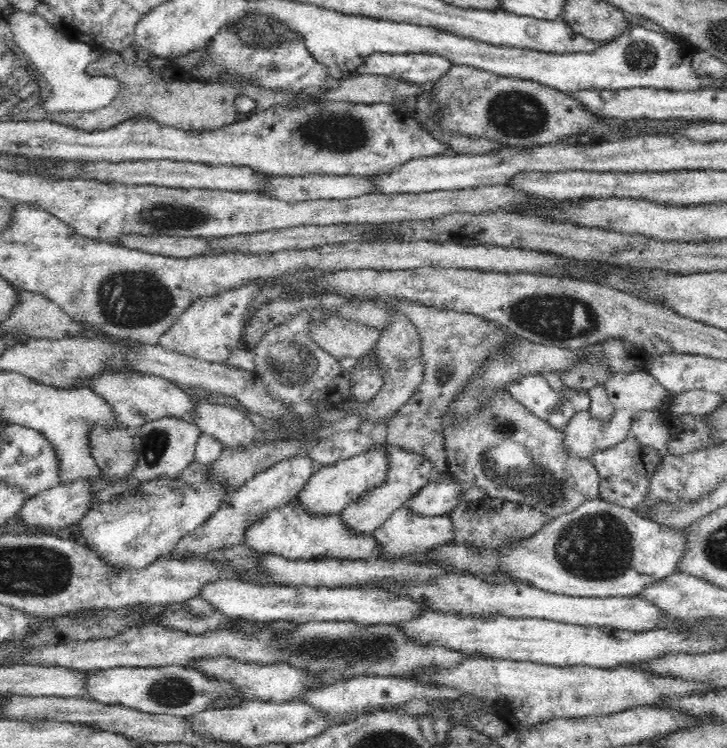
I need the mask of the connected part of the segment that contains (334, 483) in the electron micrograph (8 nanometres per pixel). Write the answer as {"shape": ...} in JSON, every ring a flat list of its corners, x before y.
{"shape":[[375,444,361,454,346,457,332,465,325,465,309,478,308,484,297,494,310,514,341,514,354,500,358,500,367,490,378,488,386,482,389,469,390,444]]}

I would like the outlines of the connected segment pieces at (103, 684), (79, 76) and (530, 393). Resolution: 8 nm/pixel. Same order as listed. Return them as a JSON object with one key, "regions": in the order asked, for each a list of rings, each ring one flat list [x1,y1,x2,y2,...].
{"regions":[[[188,666,120,667,88,673,86,678,88,698,105,705,122,705,148,714,169,714,186,717,206,710,217,699,239,695,236,687,220,679,209,679]],[[15,10,14,14,9,16,8,21,14,42,22,50,21,54,51,86,51,95,44,101,44,108,48,112,91,113,92,110,108,106,112,99,116,98,116,94,120,90,120,81,115,76,87,74,87,66,103,55,102,50,64,36,36,13]],[[529,375,512,380,506,389,514,400,521,402,537,417,542,417,558,430,564,430,574,414,590,408,590,396,586,391,562,386,559,382,548,380,544,375]]]}

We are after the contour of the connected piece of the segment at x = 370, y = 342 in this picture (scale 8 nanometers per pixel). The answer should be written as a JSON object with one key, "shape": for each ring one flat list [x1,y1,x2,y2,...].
{"shape":[[330,318,326,324,312,330,312,339,340,362,348,356,360,360,373,350,380,334,380,331,368,326]]}

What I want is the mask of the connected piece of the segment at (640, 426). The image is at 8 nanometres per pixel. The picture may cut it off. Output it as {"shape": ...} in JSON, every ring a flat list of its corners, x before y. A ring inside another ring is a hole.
{"shape":[[640,410,640,412,632,414,629,432,642,445,656,449,662,457,669,453,667,448,668,427,666,427,660,410]]}

